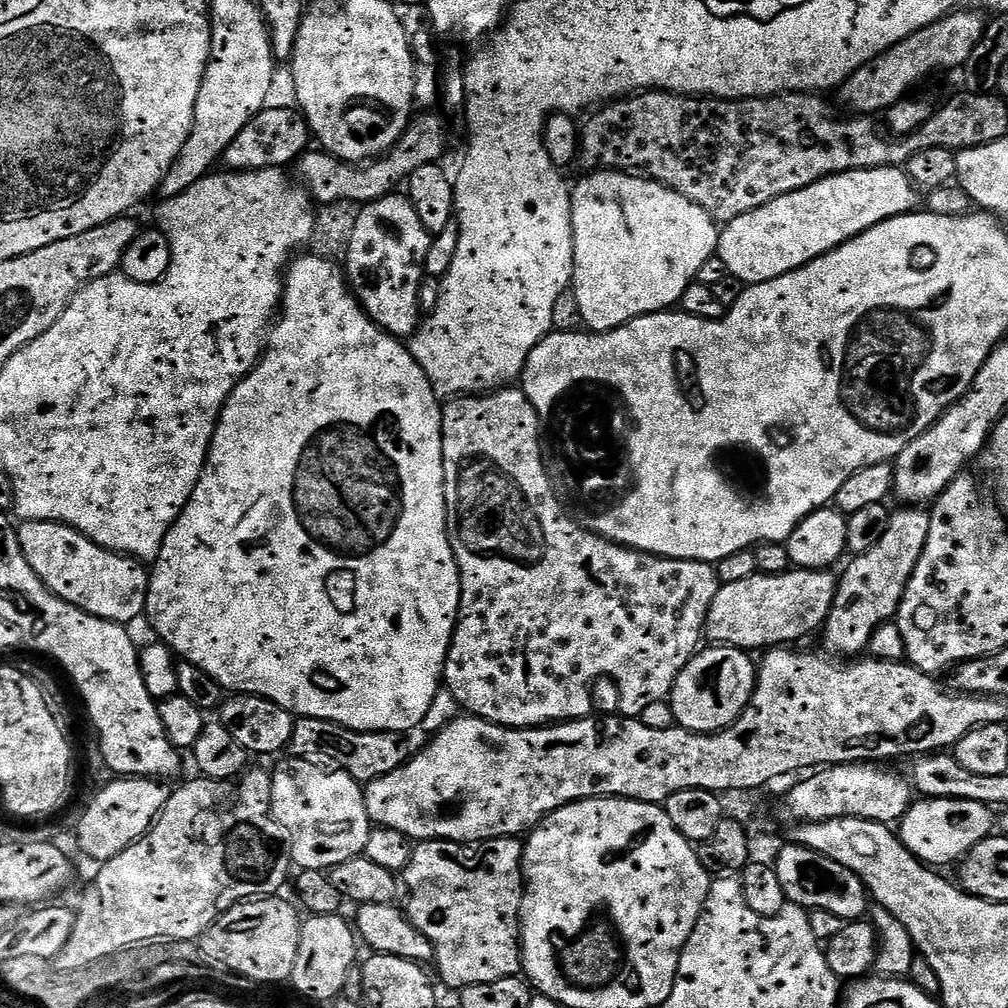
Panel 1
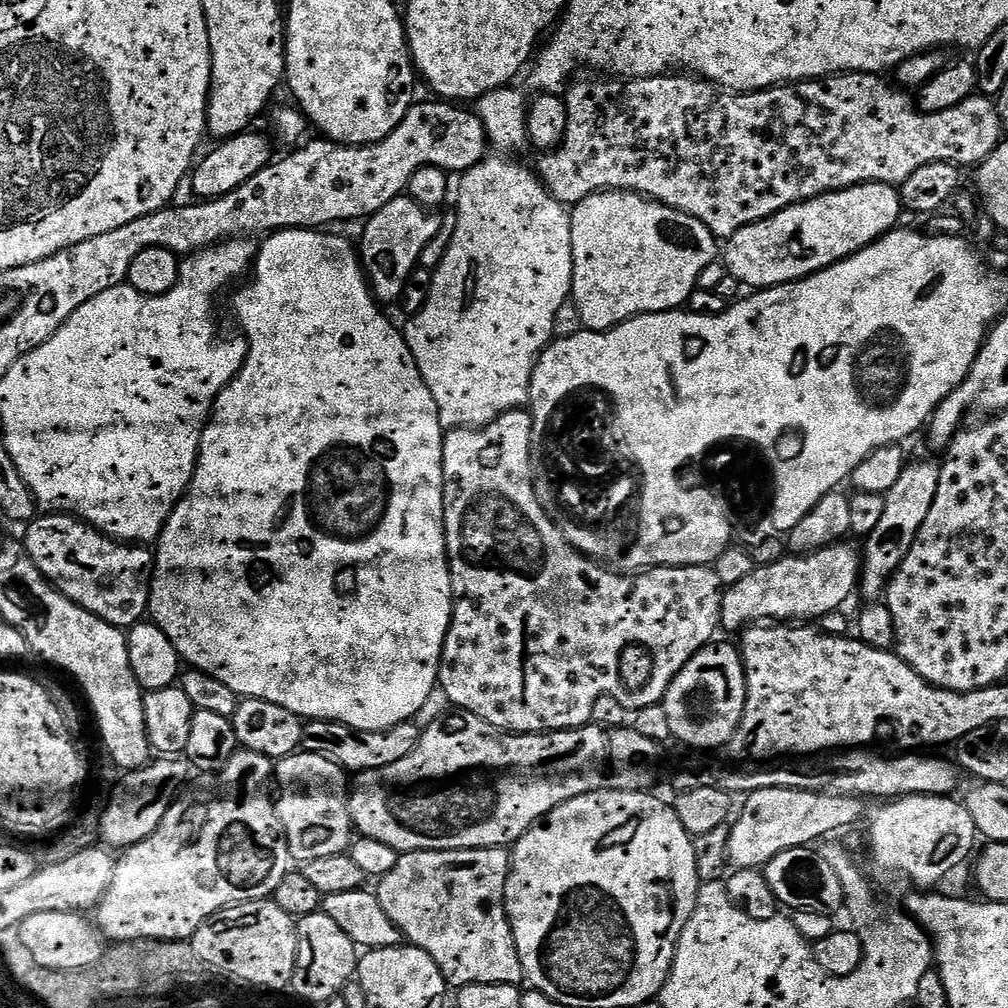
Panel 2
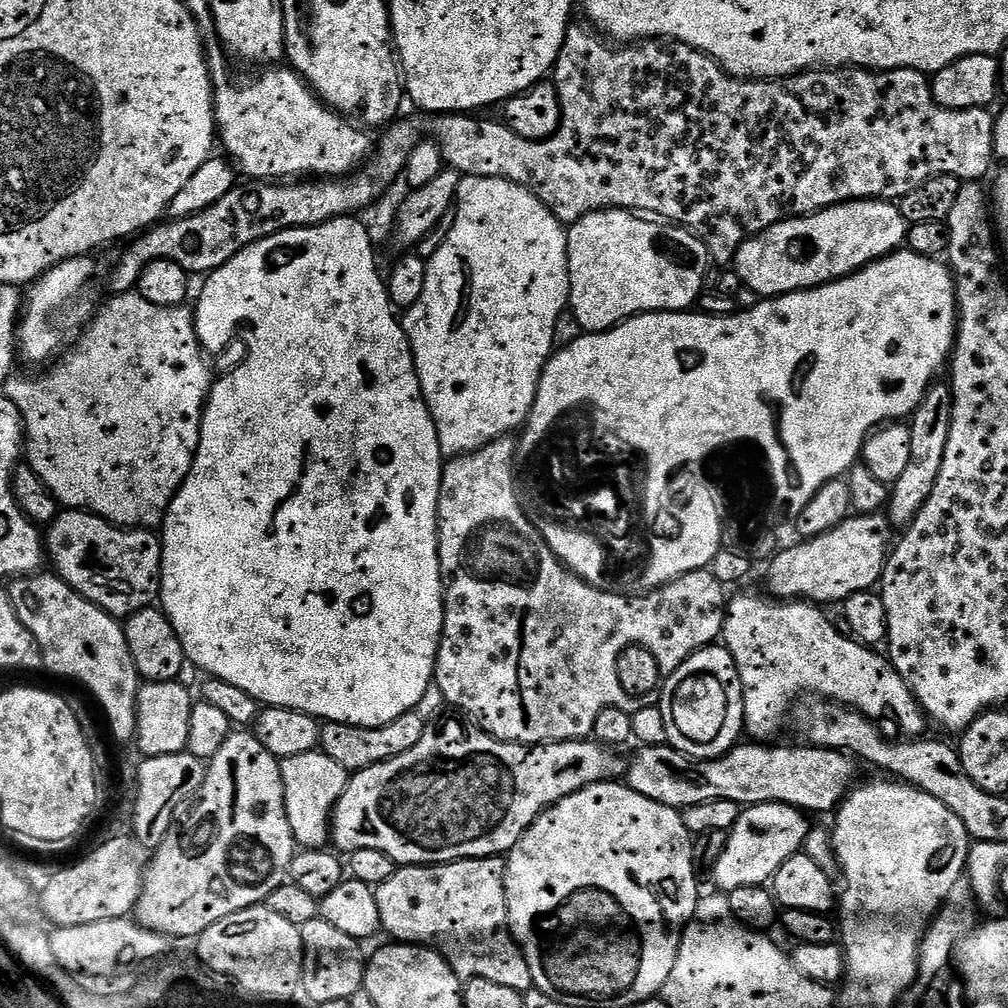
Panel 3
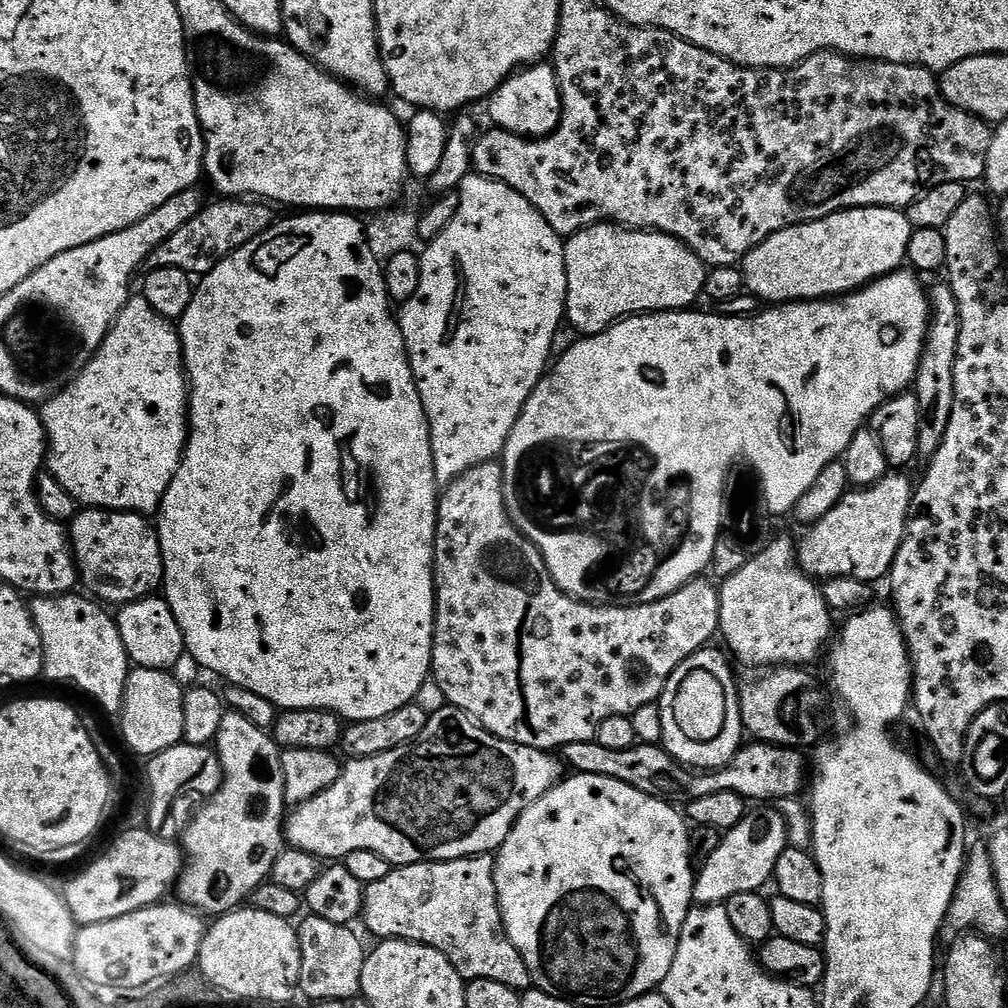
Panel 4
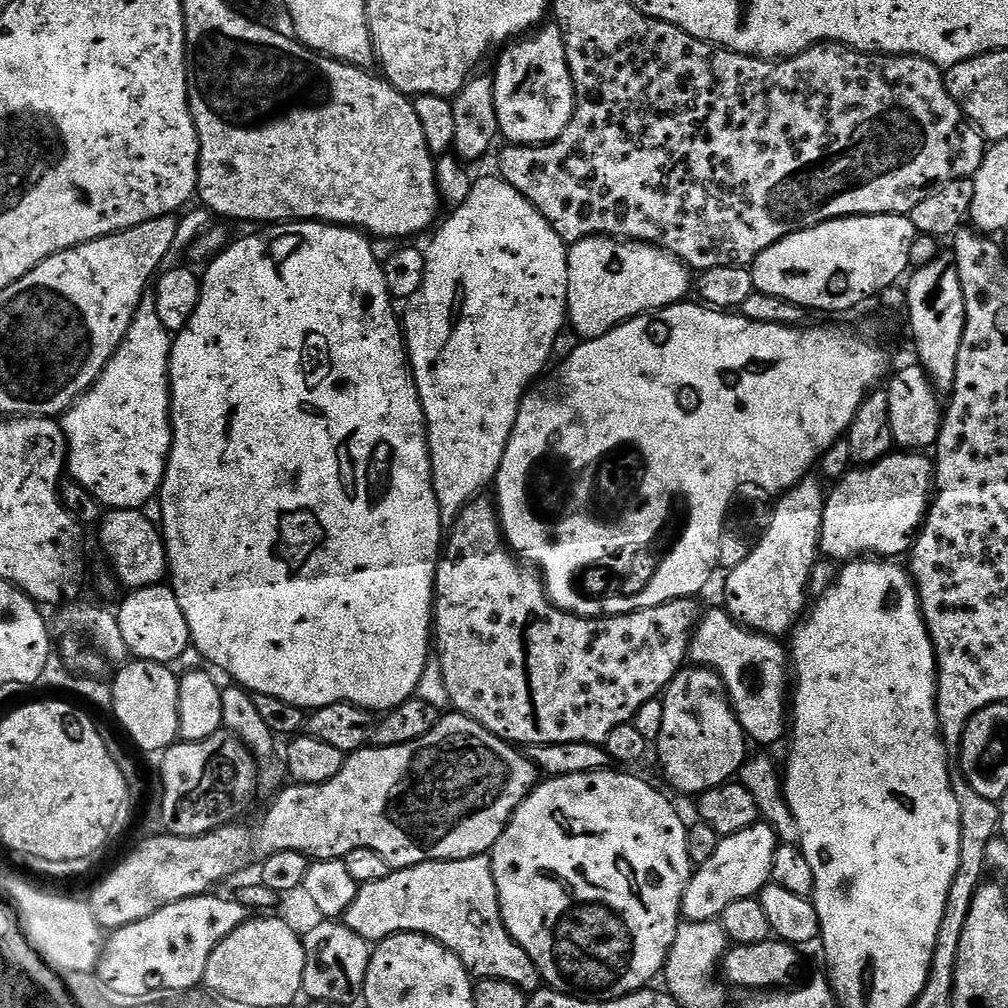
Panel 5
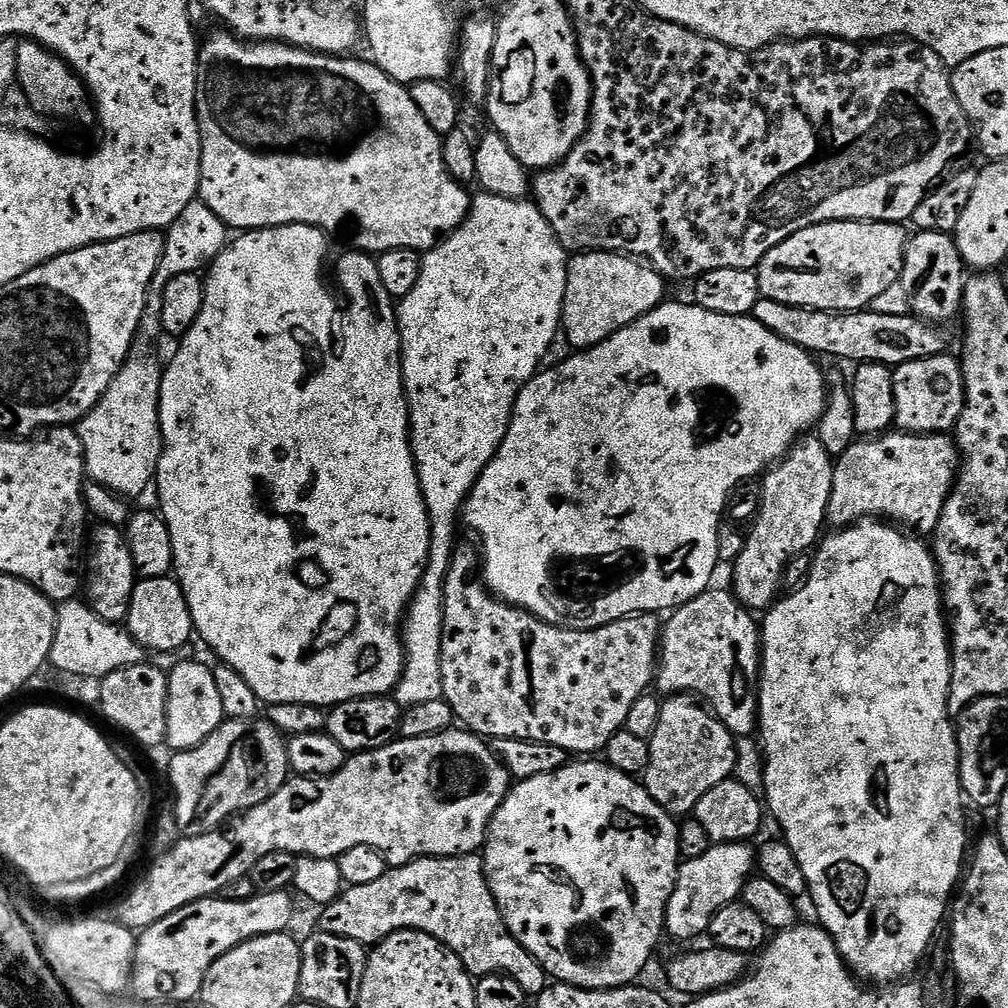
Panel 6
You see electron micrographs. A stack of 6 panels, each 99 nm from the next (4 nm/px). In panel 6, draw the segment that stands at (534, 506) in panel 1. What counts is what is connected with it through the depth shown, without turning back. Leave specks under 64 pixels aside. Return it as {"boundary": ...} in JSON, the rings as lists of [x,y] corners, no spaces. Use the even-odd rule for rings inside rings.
{"boundary":[[[457,547],[453,551],[444,587],[442,690],[453,717],[481,738],[550,742],[550,746],[562,746],[569,754],[599,753],[613,734],[623,729],[634,702],[653,687],[661,621],[652,614],[637,614],[589,632],[556,628],[522,608],[497,600],[483,583],[471,584],[468,571],[478,564],[478,552],[473,548]]]}

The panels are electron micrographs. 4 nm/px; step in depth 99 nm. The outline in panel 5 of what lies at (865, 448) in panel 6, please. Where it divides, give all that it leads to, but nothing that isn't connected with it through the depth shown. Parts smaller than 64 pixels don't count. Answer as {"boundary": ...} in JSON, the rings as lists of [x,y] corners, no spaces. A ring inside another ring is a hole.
{"boundary":[[[896,450],[873,464],[853,467],[833,483],[820,526],[820,552],[829,561],[847,562],[867,554],[900,558],[896,556],[911,553],[934,488],[934,464],[924,456],[916,450]]]}

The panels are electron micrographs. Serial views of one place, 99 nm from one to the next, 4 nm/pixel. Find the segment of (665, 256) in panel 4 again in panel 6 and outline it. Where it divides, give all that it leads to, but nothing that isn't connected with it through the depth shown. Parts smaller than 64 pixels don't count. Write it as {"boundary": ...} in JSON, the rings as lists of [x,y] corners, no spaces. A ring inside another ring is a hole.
{"boundary":[[[582,252],[568,261],[562,330],[573,349],[601,344],[628,324],[665,303],[666,281],[647,264],[619,252]]]}

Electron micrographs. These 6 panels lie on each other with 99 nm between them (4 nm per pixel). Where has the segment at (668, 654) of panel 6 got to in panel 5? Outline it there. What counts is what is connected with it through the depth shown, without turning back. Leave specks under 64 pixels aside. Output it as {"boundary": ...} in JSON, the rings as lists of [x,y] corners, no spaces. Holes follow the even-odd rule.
{"boundary":[[[717,606],[701,615],[692,634],[690,660],[693,665],[710,668],[720,676],[724,691],[728,693],[728,702],[732,712],[738,718],[745,737],[749,741],[757,740],[760,746],[776,744],[780,735],[786,732],[786,697],[790,692],[790,656],[779,639],[765,636],[763,632],[754,632],[737,622],[723,607]]]}

